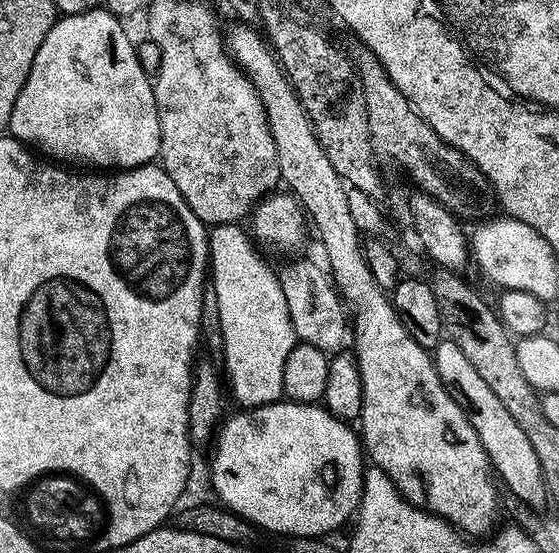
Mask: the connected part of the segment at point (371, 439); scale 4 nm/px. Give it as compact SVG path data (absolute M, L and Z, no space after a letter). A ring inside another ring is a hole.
M240 21L234 24L229 29L226 28L224 43L232 59L249 77L265 105L273 141L277 145L279 178L284 184L288 183L291 186L287 186L290 194L298 200L313 227L315 222L315 227L319 230L319 243L327 254L326 270L344 304L353 309L355 332L353 354L359 363L363 386L363 408L358 417L357 427L361 432L366 458L374 466L380 467L395 482L395 488L407 502L430 511L439 519L447 520L464 536L490 536L496 526L495 518L499 515L499 509L501 510L501 495L495 492L494 485L490 483L490 479L493 479L493 468L489 457L479 444L479 438L469 417L463 412L461 405L453 401L453 397L441 381L432 352L428 348L417 345L417 341L409 337L405 325L395 313L388 292L376 285L366 263L366 257L363 255L364 244L361 242L361 232L354 224L352 214L349 213L349 200L346 196L348 188L340 179L337 170L330 164L325 149L318 143L310 117L302 107L298 93L287 78L267 39L252 25Z

